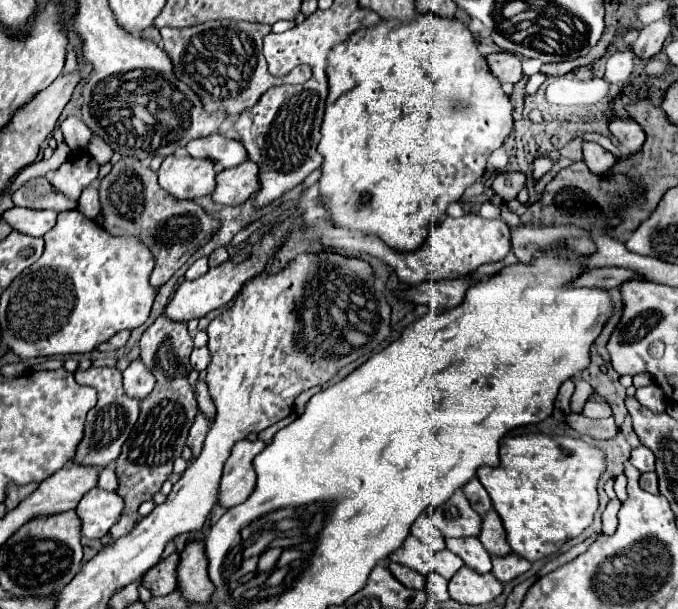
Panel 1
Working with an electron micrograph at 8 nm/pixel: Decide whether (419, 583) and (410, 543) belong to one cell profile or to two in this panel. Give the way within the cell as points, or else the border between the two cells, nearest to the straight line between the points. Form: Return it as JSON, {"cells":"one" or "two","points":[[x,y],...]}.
{"cells":"two","points":[[389,561],[397,562],[402,566],[407,566],[408,568],[411,568],[412,570],[415,570],[416,572],[423,574],[424,576]]}

